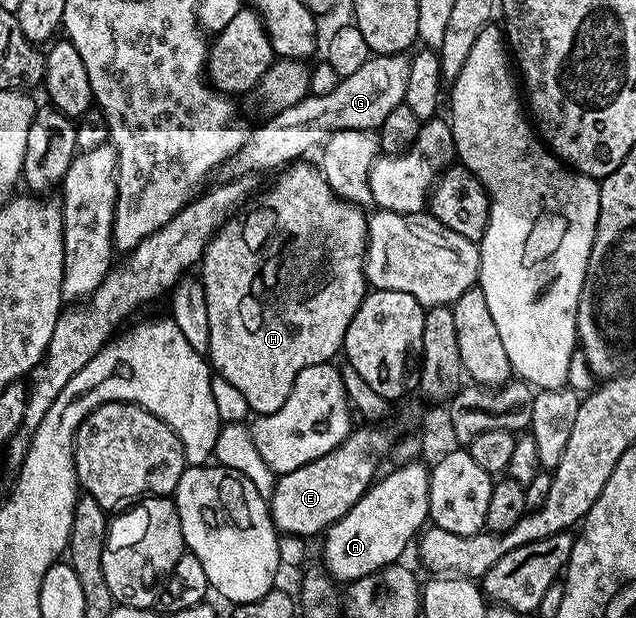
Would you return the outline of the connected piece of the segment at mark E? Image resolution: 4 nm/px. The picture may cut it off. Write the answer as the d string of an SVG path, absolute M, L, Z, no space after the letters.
M380 425L362 426L349 431L347 437L330 453L293 472L281 474L275 480L272 496L268 499L268 510L272 513L272 523L277 532L285 536L319 536L343 515L350 513L350 509L354 509L358 500L367 493L381 470L380 462L389 458L394 439Z

